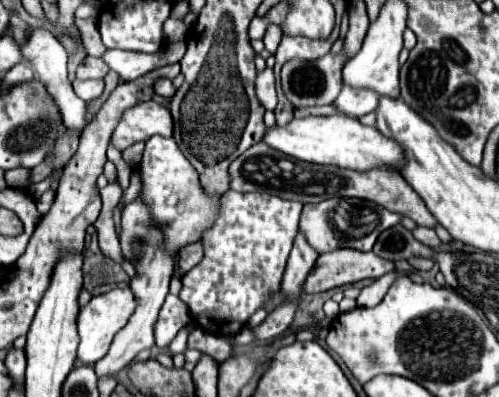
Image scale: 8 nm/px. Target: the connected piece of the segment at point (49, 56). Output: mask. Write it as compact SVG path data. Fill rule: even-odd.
M32 27L30 29L30 41L26 43L26 49L22 49L22 55L26 57L26 63L36 71L36 77L40 81L46 83L50 95L54 97L60 113L62 113L62 121L66 129L84 129L86 127L86 103L74 93L68 75L66 75L66 51L64 47L56 41L56 37L44 29L44 27Z

